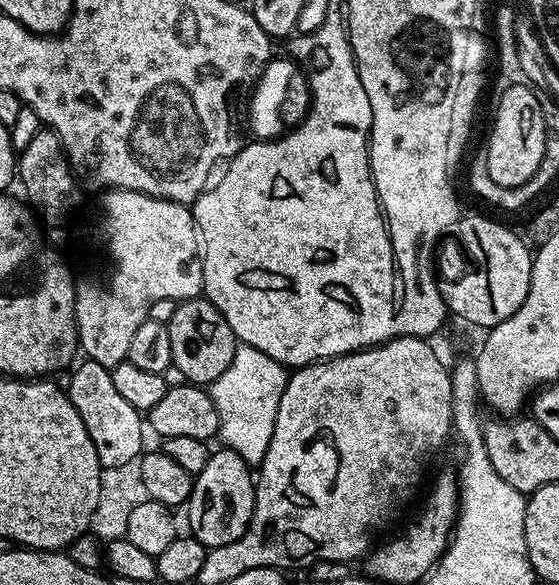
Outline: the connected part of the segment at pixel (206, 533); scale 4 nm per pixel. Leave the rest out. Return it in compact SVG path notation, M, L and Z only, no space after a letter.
M227 448L213 449L206 468L192 479L192 495L188 497L188 526L191 537L206 548L234 544L246 532L256 503L256 483L253 471L238 452Z

